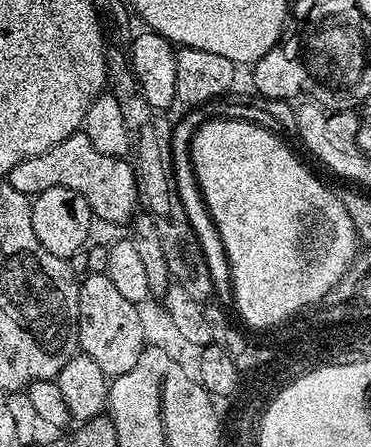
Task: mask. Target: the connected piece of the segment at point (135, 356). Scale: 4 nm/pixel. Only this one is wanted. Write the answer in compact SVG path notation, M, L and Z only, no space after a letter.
M89 273L86 276L80 280L77 342L83 354L91 357L106 377L116 377L127 373L127 369L131 369L145 351L145 323L137 312L140 311L138 304L122 297L108 275Z

